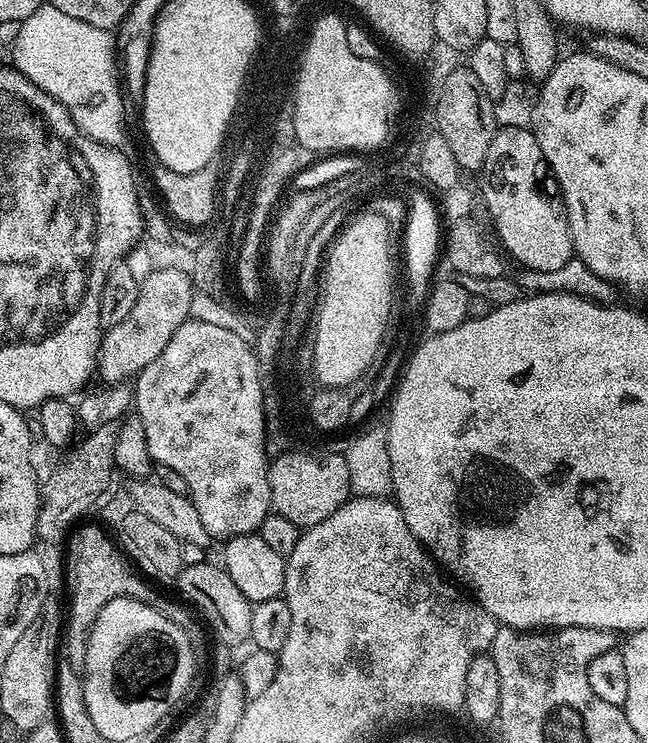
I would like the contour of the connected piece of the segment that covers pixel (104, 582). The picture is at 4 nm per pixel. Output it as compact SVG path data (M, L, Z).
M90 522L81 523L66 540L63 573L70 581L70 588L72 584L72 605L66 608L66 643L76 650L88 646L88 635L98 614L102 614L102 606L123 596L133 596L146 606L156 608L162 618L170 618L170 622L174 622L174 626L178 626L178 630L182 630L189 640L192 632L197 632L202 627L201 621L183 603L175 604L162 593L148 588L152 587L149 581L133 567L119 543L113 537L111 540L98 525L88 523Z

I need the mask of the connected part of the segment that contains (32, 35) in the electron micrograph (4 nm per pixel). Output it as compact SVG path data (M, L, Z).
M46 2L41 3L40 8L30 14L30 18L21 20L15 32L16 41L12 44L11 60L14 67L26 78L30 78L34 86L42 86L46 94L58 98L58 102L62 102L62 106L70 110L70 118L74 118L78 130L88 128L88 135L96 132L96 136L100 136L100 144L123 145L126 123L123 116L122 83L118 75L118 53L113 33L106 28L90 26L87 22L78 22L78 18L62 14L62 10L54 10L54 6Z

